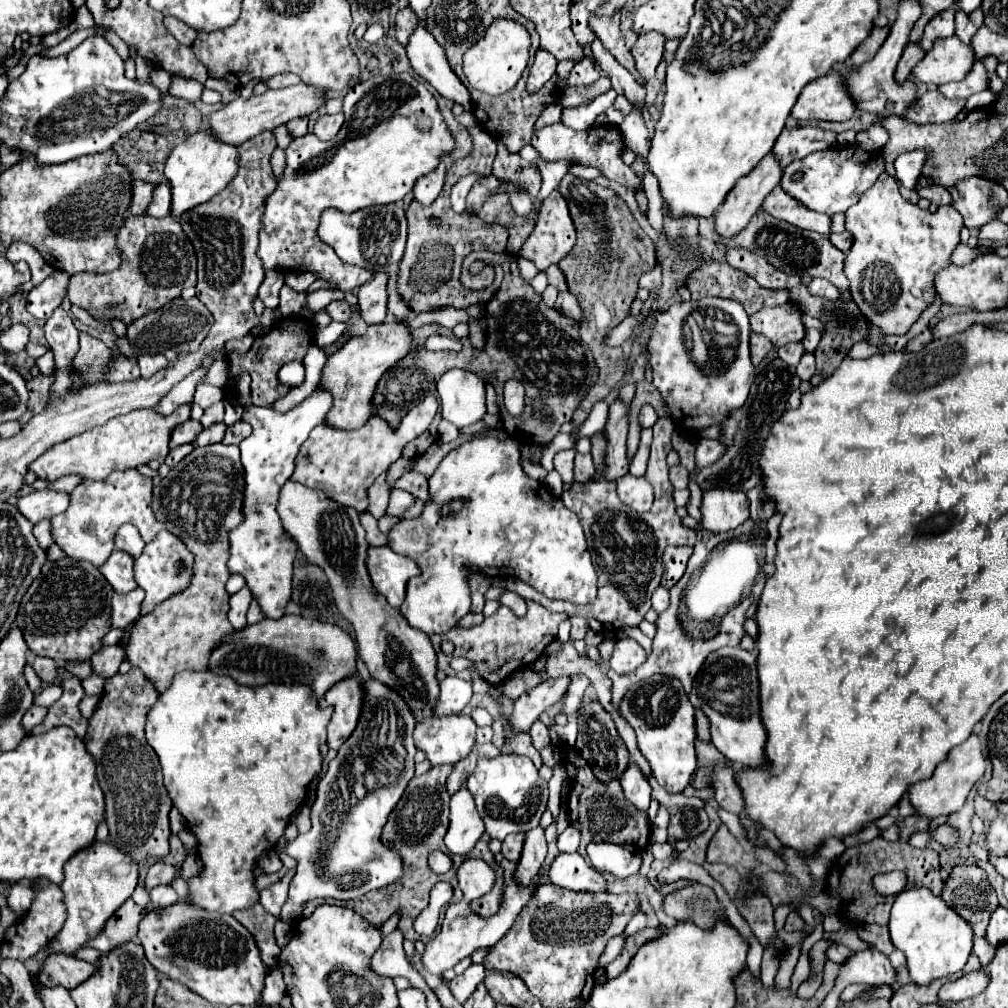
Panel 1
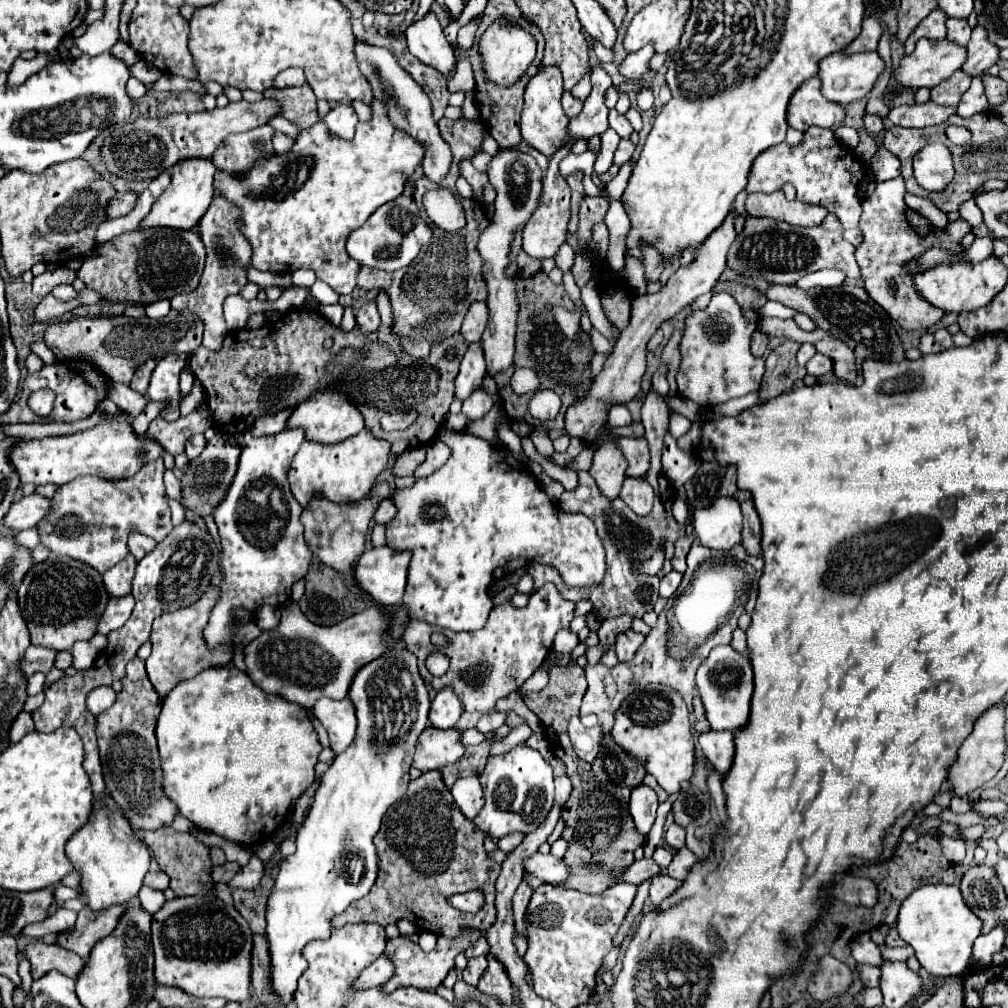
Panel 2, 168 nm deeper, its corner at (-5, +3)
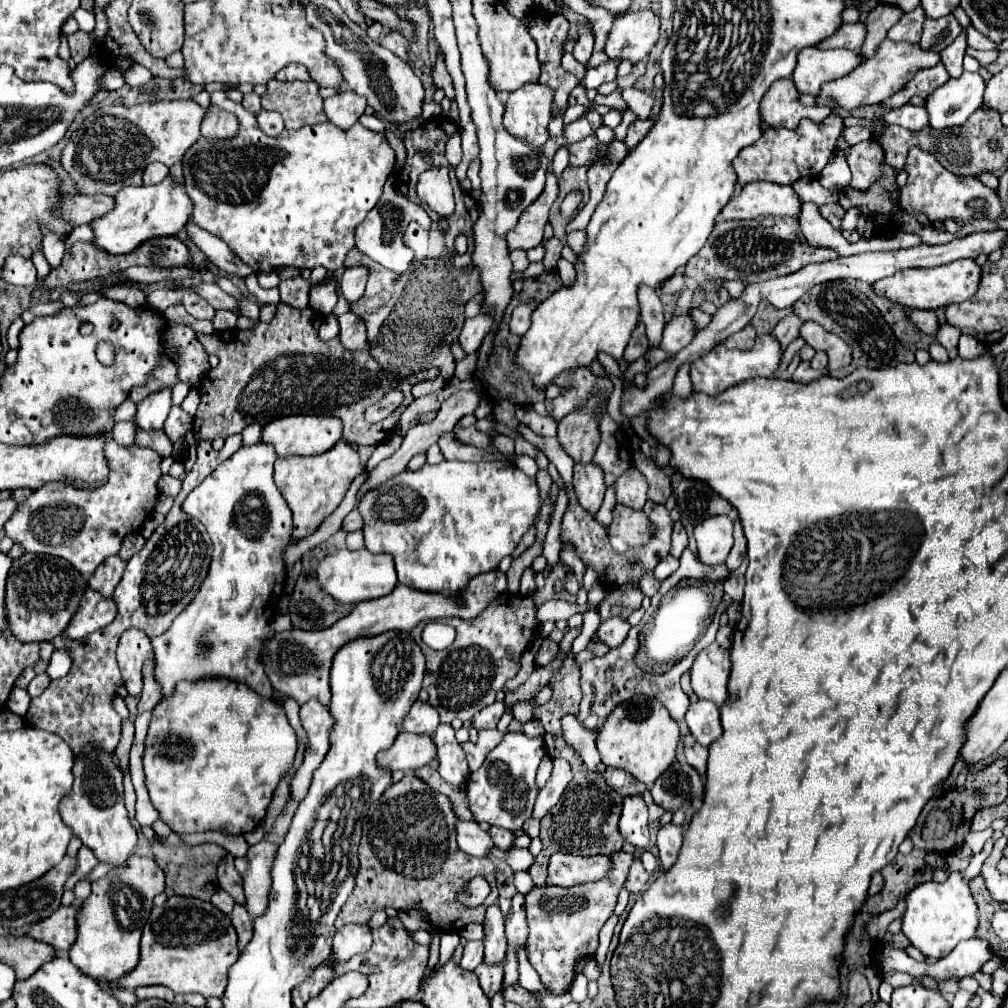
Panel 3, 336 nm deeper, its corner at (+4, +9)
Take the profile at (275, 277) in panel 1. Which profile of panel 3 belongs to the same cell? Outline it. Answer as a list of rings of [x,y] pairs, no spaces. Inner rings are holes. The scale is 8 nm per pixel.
[[[276,271],[271,272],[259,272],[258,282],[264,288],[277,287],[280,282],[280,277]]]

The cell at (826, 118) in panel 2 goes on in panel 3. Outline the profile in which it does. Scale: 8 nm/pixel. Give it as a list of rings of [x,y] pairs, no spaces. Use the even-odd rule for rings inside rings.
[[[789,79],[775,81],[769,93],[765,93],[765,97],[761,99],[761,111],[759,111],[761,121],[765,121],[769,127],[787,127],[787,129],[795,129],[803,117],[821,123],[821,119],[825,119],[829,113],[831,113],[829,107],[801,105],[799,91]]]

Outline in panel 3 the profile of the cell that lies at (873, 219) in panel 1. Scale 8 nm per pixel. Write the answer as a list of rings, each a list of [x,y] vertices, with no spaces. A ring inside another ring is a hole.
[[[909,311],[911,321],[919,327],[921,333],[935,337],[937,329],[939,329],[939,319],[933,311]]]

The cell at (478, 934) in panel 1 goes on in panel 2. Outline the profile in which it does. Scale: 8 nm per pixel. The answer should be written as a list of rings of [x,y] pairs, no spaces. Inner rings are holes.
[[[468,927],[468,929],[462,929],[458,937],[454,939],[446,939],[446,937],[438,937],[438,943],[436,947],[430,951],[430,953],[424,953],[420,949],[418,943],[410,941],[408,937],[396,937],[396,939],[388,939],[388,945],[386,945],[386,955],[394,961],[394,975],[392,979],[384,985],[386,993],[398,989],[398,987],[418,987],[418,989],[424,989],[424,991],[432,991],[434,987],[438,987],[442,983],[442,979],[448,975],[448,971],[454,967],[454,959],[456,955],[464,953],[468,947],[472,947],[480,937],[484,937],[482,931],[474,929],[474,927]]]

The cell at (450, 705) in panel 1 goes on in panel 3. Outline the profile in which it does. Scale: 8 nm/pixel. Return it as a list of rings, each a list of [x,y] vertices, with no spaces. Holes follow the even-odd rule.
[[[415,701],[409,715],[403,719],[403,723],[399,727],[401,727],[401,731],[415,733],[415,735],[423,735],[423,733],[433,735],[437,725],[439,725],[437,711],[429,703]]]

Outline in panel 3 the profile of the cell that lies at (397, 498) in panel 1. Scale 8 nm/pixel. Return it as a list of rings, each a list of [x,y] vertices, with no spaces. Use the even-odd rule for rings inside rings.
[[[355,509],[343,519],[343,529],[349,533],[349,531],[359,531],[361,529],[361,525],[363,525],[363,521],[361,521],[361,515],[359,513],[355,513]]]

